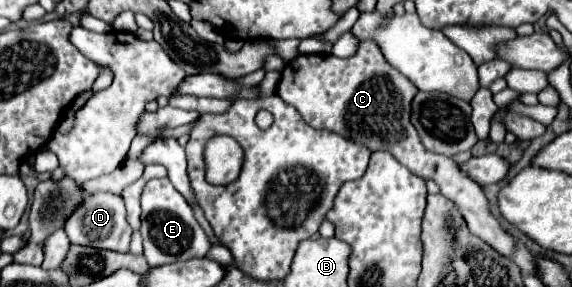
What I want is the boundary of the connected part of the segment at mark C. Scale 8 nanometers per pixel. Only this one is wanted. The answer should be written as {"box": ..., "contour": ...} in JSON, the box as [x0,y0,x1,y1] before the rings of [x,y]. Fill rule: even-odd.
{"box":[277,42,513,254],"contour":[[[363,42],[351,58],[335,58],[331,54],[299,54],[285,64],[279,80],[277,94],[285,104],[299,110],[309,126],[315,130],[329,130],[343,136],[349,142],[363,144],[371,152],[387,150],[413,174],[437,182],[441,194],[449,198],[461,216],[465,218],[469,230],[493,246],[499,254],[513,254],[513,236],[505,232],[499,220],[491,214],[489,202],[477,182],[473,182],[465,172],[459,170],[455,160],[449,156],[433,154],[423,148],[421,138],[411,124],[411,100],[419,90],[397,70],[393,70],[379,46],[375,42]]]}

